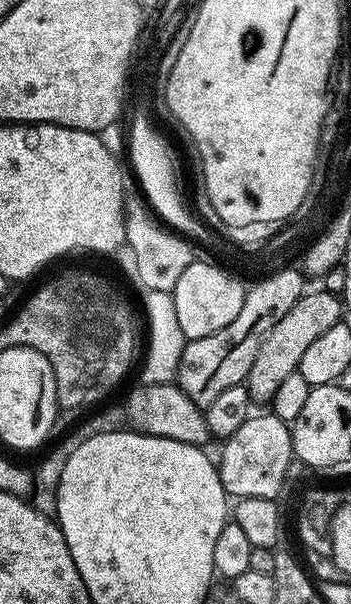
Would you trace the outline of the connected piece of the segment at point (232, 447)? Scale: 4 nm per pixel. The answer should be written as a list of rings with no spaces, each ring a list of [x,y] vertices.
[[[266,411],[251,415],[235,433],[227,436],[222,449],[222,461],[217,462],[218,474],[227,494],[231,498],[273,497],[286,485],[290,473],[290,461],[295,460],[294,444],[290,434],[291,426]]]

